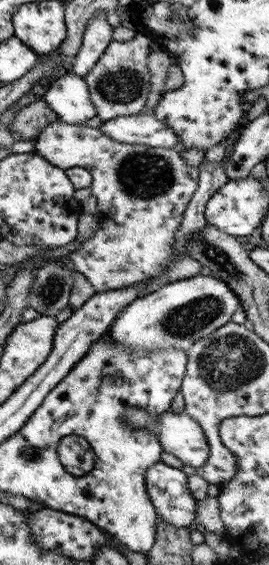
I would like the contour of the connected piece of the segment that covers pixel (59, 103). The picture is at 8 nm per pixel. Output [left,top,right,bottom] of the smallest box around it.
[41,74,95,125]

